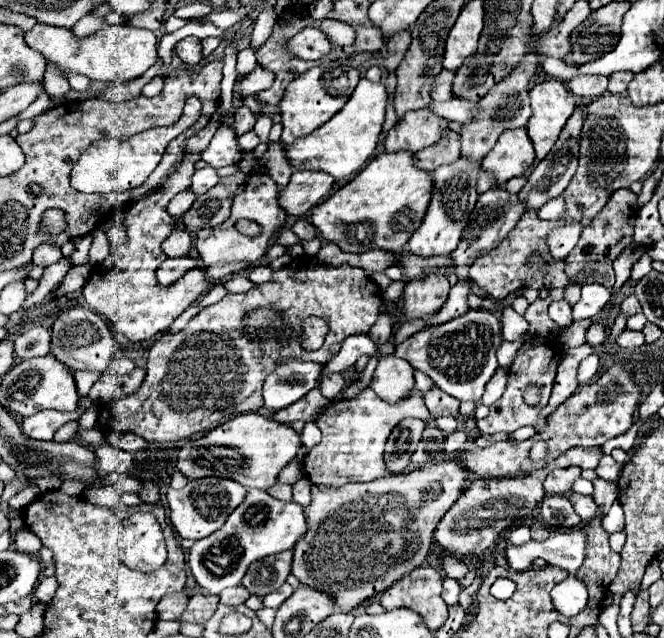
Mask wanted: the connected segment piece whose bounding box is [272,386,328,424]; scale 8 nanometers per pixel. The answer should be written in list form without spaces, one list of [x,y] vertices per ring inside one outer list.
[[[316,386],[302,400],[298,400],[294,406],[286,406],[282,410],[276,410],[272,418],[276,422],[280,422],[280,424],[290,424],[294,420],[312,422],[312,420],[316,420],[322,414],[324,406],[328,406],[328,400],[320,394],[320,388]]]

